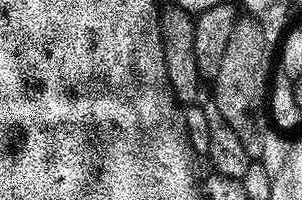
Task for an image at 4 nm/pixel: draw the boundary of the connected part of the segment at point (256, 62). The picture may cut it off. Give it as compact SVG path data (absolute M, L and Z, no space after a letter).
M236 19L231 26L231 33L227 35L219 69L213 78L213 103L217 106L221 118L225 118L225 122L233 126L237 138L241 138L245 154L253 158L262 157L259 155L263 152L263 127L268 127L269 124L269 85L272 79L273 52L265 46L258 19Z

